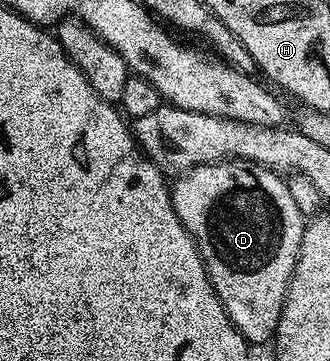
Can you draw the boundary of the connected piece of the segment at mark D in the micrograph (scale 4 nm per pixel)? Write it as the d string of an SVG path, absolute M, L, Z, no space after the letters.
M214 161L193 167L174 178L171 198L177 219L181 219L185 231L189 231L199 246L199 254L207 264L207 273L229 319L251 345L268 344L274 338L275 328L281 319L283 296L287 293L287 284L295 270L305 224L303 212L297 207L293 195L289 195L286 180L273 170L252 161Z

